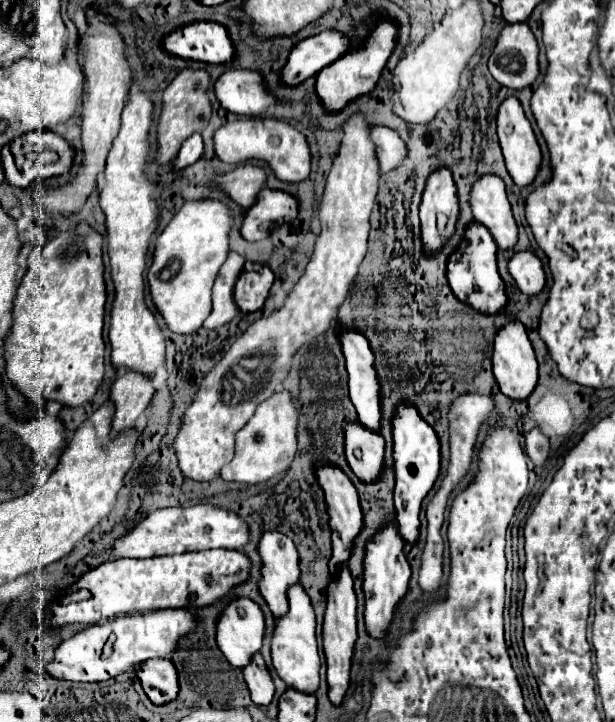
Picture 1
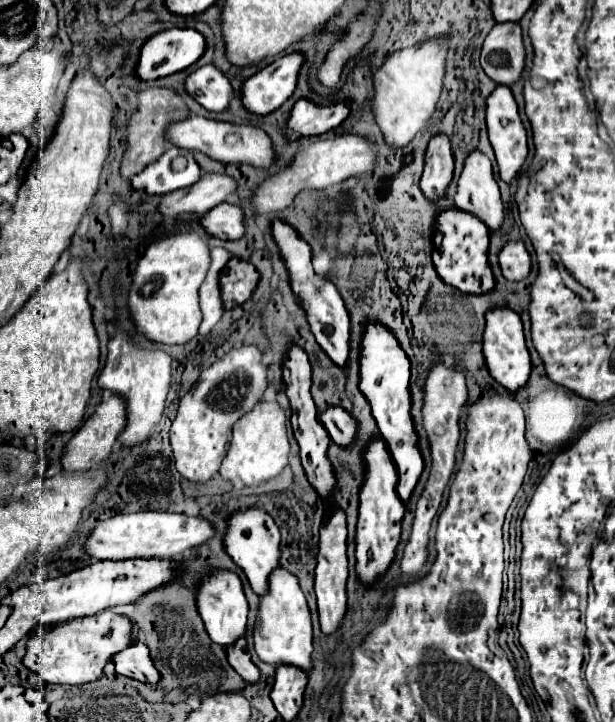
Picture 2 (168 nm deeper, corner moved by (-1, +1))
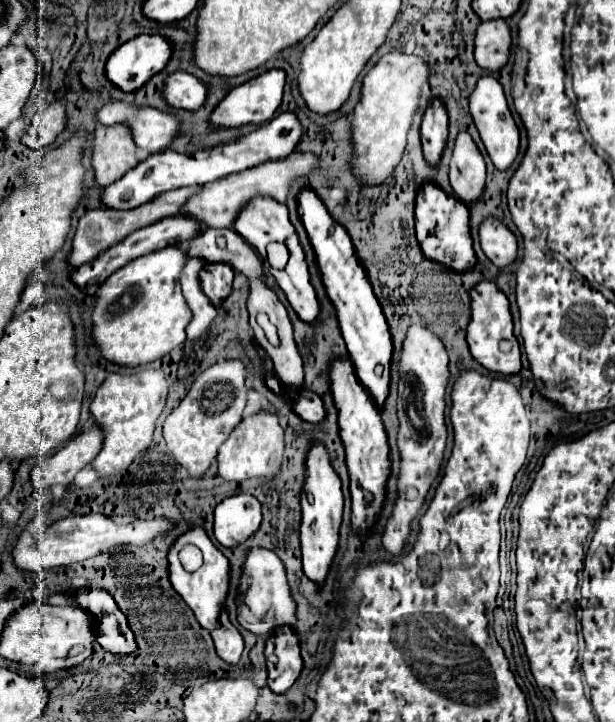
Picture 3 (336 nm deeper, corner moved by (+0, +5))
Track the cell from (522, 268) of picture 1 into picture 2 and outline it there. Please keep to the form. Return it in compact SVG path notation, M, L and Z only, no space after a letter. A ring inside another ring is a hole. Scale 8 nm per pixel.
M513 241L499 251L499 265L509 281L523 281L531 273L531 255L521 241Z

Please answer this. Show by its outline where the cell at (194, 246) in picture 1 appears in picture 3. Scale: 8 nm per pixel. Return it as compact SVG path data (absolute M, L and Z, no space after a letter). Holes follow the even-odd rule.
M164 247L160 251L152 251L126 263L100 285L96 293L96 305L92 311L92 337L98 347L98 355L102 359L120 367L140 367L156 359L162 359L174 347L186 341L184 329L188 325L190 311L188 305L184 303L184 297L180 295L180 283L178 283L178 273L180 267L184 267L186 259L188 257L180 247Z

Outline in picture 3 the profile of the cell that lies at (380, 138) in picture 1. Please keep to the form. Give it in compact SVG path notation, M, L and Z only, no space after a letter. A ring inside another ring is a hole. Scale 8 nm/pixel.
M294 153L294 155L288 155L280 161L268 161L268 163L262 163L258 167L250 167L246 171L232 173L224 179L218 179L214 183L204 185L200 191L196 191L180 207L180 213L196 219L202 227L232 227L232 219L236 217L236 211L240 211L240 207L244 203L248 203L248 199L252 199L256 195L268 195L268 197L276 199L278 203L284 203L286 197L288 197L292 181L300 175L308 175L316 167L318 167L316 155L312 155L312 153Z

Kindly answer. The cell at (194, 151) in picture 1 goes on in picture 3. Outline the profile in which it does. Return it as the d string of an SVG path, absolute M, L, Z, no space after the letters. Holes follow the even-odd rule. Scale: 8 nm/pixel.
M282 113L262 125L260 129L238 137L236 141L230 141L220 147L204 149L204 151L194 151L194 153L176 153L176 151L162 151L150 155L146 161L138 163L132 171L128 171L122 179L112 183L112 187L106 187L100 191L100 201L108 209L134 209L142 203L148 203L156 195L164 191L172 191L178 187L196 187L196 185L206 185L210 181L222 179L230 173L238 173L250 167L256 167L260 163L272 161L272 159L284 159L290 155L296 147L296 143L302 137L302 125L298 123L294 113Z

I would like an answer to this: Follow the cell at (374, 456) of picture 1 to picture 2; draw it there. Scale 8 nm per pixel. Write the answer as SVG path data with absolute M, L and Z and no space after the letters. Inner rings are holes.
M329 407L329 411L321 413L321 423L325 425L331 441L337 443L339 447L351 447L355 443L359 423L345 409Z

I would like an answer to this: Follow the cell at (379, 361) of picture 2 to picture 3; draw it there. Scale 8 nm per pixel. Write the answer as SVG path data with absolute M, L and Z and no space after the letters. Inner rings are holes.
M304 187L298 193L296 201L298 201L300 221L308 233L310 245L316 253L316 263L320 269L322 285L326 289L328 299L332 301L332 305L336 309L336 317L338 317L340 331L342 331L342 337L348 347L350 361L354 363L356 375L360 377L364 387L376 399L376 405L382 407L384 399L388 397L388 387L390 387L392 337L390 337L386 319L382 315L380 303L368 281L366 269L360 265L352 239L346 233L346 229L332 219L332 215L326 211L324 203L318 199L318 195L310 187Z

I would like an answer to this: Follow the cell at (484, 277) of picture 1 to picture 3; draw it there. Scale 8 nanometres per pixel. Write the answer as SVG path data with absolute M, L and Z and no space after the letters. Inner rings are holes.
M424 183L416 193L414 219L416 219L418 243L428 259L444 263L454 271L466 271L474 265L476 255L472 249L472 237L468 227L470 215L468 215L468 207L460 199L446 195L440 187L436 187L436 183Z

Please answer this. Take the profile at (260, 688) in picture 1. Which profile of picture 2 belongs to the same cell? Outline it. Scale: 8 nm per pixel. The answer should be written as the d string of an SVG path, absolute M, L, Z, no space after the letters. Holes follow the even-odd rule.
M245 639L237 641L233 647L227 647L227 659L229 659L231 667L243 677L245 683L249 683L249 685L259 683L261 673L259 673L259 667L251 661L251 655L247 651L247 641Z

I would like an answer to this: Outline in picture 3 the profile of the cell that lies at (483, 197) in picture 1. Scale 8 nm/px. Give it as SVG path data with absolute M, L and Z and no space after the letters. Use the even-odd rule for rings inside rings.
M458 133L450 159L450 185L458 199L474 203L484 193L486 165L468 133Z

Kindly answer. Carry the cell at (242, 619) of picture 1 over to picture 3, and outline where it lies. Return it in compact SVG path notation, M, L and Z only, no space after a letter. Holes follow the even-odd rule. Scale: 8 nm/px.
M192 527L190 531L186 531L184 535L180 535L168 549L168 577L170 577L170 583L174 587L174 591L186 601L186 605L194 611L198 623L202 627L206 627L208 631L212 627L218 627L218 615L220 615L220 609L222 609L222 603L226 599L226 591L228 591L228 571L230 571L230 563L228 559L214 547L214 543L208 539L204 527ZM186 543L194 543L202 555L204 555L204 565L194 571L194 573L188 573L184 571L180 559L178 559L178 551L186 545Z

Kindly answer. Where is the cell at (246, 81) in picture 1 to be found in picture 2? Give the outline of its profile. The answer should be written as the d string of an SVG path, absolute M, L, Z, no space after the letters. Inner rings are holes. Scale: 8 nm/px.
M205 65L191 73L185 81L185 87L193 97L197 97L199 91L197 101L209 111L225 111L233 99L233 87L227 75L215 65Z

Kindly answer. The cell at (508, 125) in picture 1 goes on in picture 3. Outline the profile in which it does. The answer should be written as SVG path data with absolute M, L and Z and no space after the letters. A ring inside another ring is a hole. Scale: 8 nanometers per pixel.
M484 75L478 79L474 91L470 93L470 115L474 119L474 125L480 133L480 139L492 159L492 163L496 165L496 169L504 171L512 165L512 161L518 155L518 145L520 145L520 135L518 135L518 127L514 123L514 117L508 109L502 85L492 77L492 75Z

